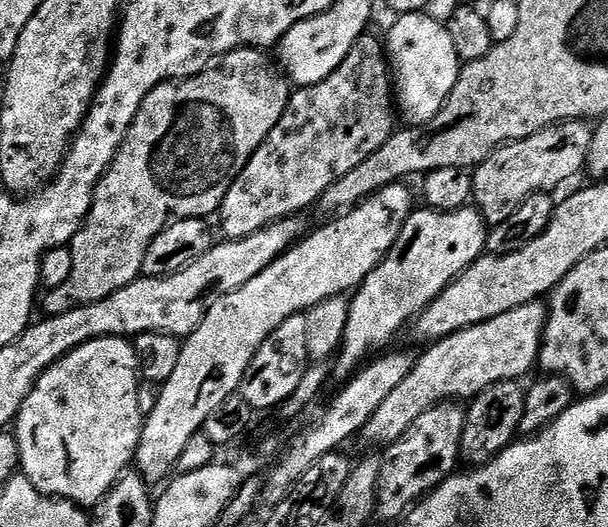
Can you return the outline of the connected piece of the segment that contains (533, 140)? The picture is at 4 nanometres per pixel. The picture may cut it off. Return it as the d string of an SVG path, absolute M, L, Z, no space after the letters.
M586 120L565 121L545 127L520 141L500 145L473 170L471 196L474 208L479 210L488 226L503 227L507 220L510 222L514 218L525 199L535 193L555 191L570 177L584 172L592 132L592 126Z

